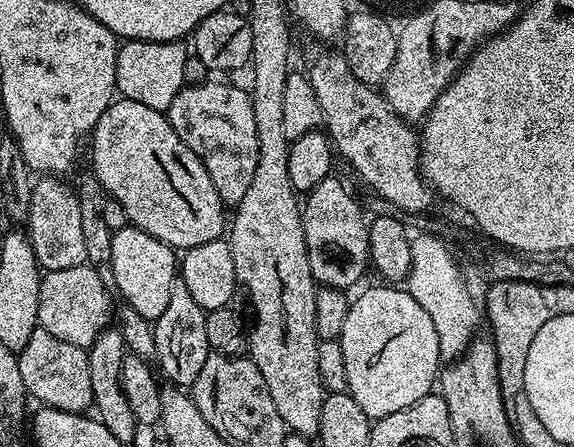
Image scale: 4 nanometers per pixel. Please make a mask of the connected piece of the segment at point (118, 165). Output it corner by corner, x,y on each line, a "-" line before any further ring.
120,97
118,100
112,102
109,108
105,108
105,112
101,112
97,124
91,129
89,146
90,142
92,166
90,166
90,169
93,171
97,181
103,186
106,197
117,200
117,204
121,204
121,208
125,208
125,216
130,225
136,226
138,230
149,232
149,236
161,240
166,246
170,246
179,252
188,250
189,248
197,248
197,244
209,244
209,240
217,240
224,237
225,218
223,222
223,213
225,213
225,207
222,200
217,196
217,188
213,188
213,180
209,176
205,164
183,143
181,136
177,136
177,132
169,124
164,111
145,108
145,104
137,104
137,100

